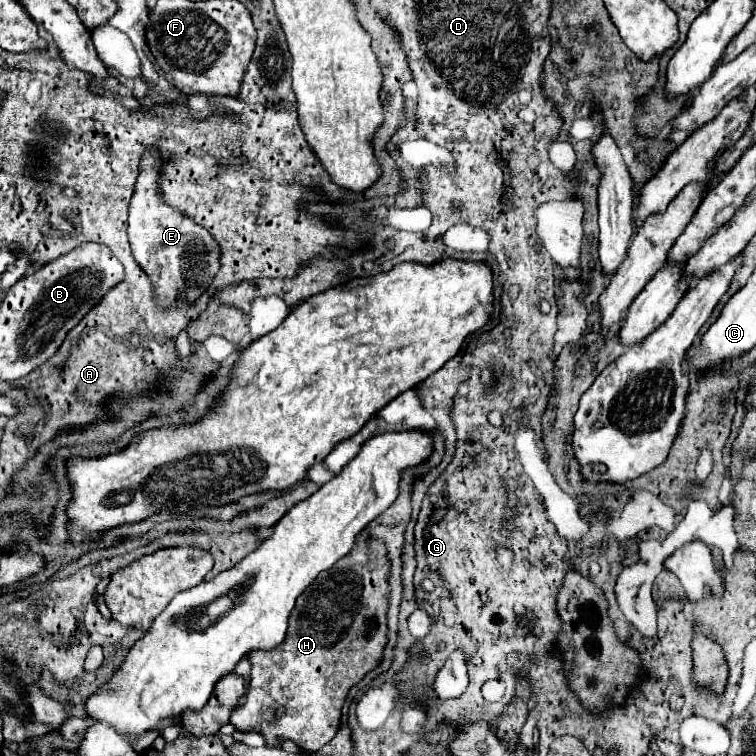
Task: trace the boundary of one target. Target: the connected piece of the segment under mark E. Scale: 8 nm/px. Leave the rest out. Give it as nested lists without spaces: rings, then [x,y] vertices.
[[[150,148],[140,164],[140,176],[136,182],[134,196],[130,200],[130,216],[128,216],[128,240],[132,248],[134,260],[148,272],[154,294],[162,306],[174,302],[178,292],[186,294],[192,302],[196,300],[212,282],[218,270],[218,246],[212,242],[212,236],[206,234],[202,226],[184,218],[178,210],[166,206],[160,198],[160,188],[156,184],[160,172],[160,156],[154,148]]]

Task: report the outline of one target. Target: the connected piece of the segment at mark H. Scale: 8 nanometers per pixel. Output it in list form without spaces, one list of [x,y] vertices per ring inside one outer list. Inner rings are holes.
[[[358,540],[350,554],[340,558],[332,568],[318,574],[318,578],[298,596],[296,608],[290,612],[290,626],[286,640],[270,652],[250,654],[252,664],[250,684],[244,696],[244,704],[232,710],[230,722],[242,734],[262,734],[268,748],[282,748],[284,740],[294,742],[306,752],[316,752],[328,744],[340,724],[340,710],[348,690],[362,680],[366,672],[378,666],[382,658],[382,648],[386,644],[386,604],[388,604],[388,560],[382,542]],[[264,708],[274,708],[278,720],[274,724],[262,722],[260,712]]]

